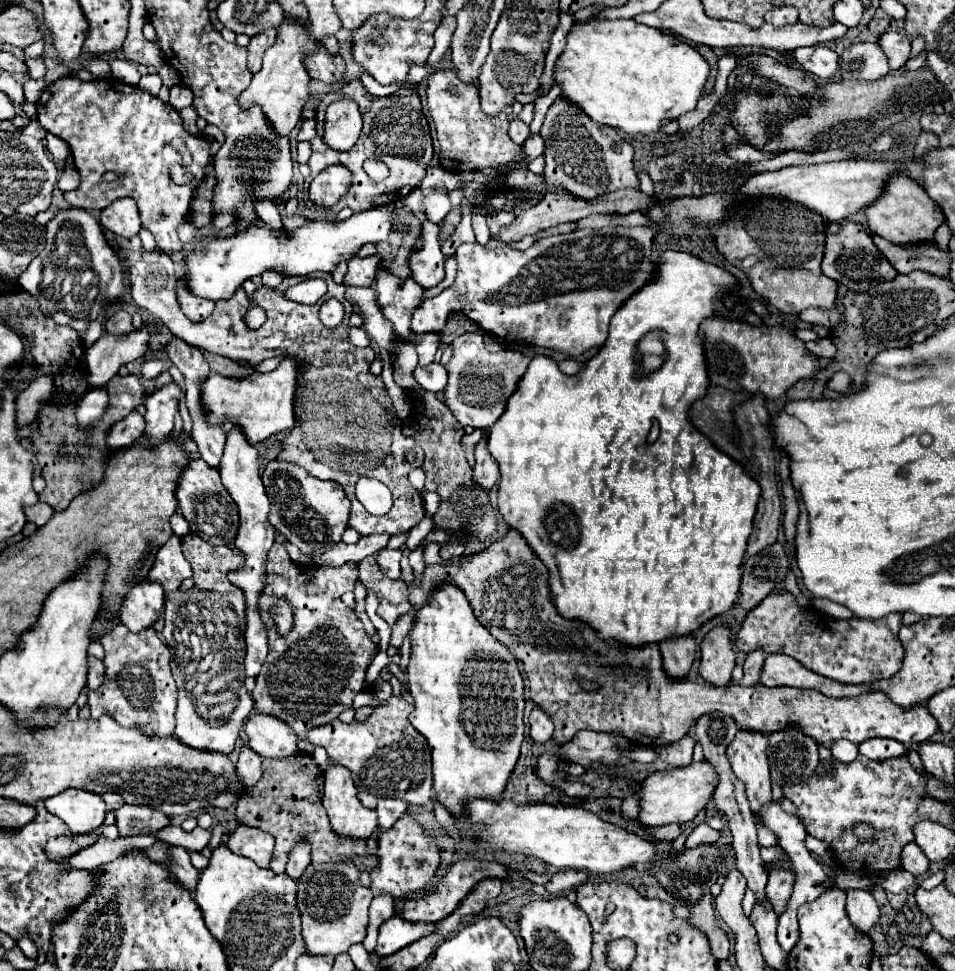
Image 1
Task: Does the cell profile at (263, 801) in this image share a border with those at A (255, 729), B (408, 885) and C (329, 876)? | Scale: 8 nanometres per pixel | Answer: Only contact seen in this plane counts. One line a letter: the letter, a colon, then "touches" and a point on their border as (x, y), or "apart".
A: touches (281, 757)
B: touches (377, 865)
C: touches (337, 861)

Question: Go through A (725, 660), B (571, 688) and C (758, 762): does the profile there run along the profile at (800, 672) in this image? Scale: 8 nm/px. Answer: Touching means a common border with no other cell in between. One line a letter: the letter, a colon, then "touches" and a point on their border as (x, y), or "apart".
A: apart
B: touches (814, 689)
C: apart

